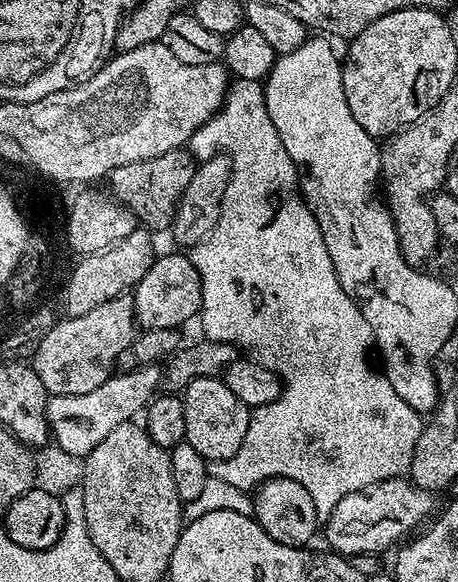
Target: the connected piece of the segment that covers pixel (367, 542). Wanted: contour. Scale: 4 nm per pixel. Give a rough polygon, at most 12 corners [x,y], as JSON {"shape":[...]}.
{"shape":[[403,477],[345,495],[325,517],[339,555],[382,554],[432,516]]}

